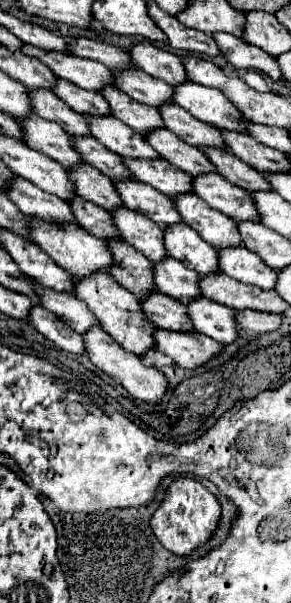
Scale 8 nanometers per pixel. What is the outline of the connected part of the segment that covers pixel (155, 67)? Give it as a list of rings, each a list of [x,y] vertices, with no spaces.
[[[143,42],[143,44],[133,44],[127,52],[131,54],[133,62],[153,78],[161,78],[171,86],[179,86],[181,82],[189,80],[181,58],[167,50]]]

